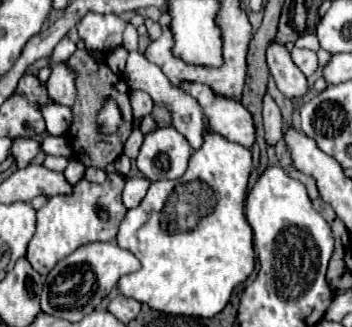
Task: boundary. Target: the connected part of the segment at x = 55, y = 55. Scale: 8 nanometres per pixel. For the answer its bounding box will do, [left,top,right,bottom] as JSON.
[52,37,77,63]

